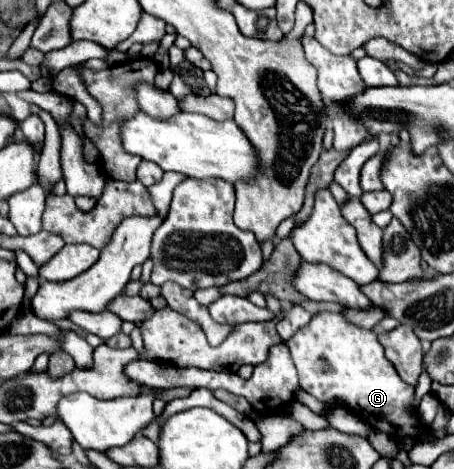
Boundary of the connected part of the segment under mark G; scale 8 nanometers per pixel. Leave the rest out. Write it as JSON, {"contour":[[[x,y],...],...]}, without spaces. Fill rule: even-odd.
{"contour":[[[316,313],[286,345],[296,365],[300,387],[318,401],[340,399],[346,407],[366,417],[374,429],[398,441],[416,439],[426,431],[412,411],[414,387],[398,377],[394,365],[384,357],[384,347],[378,343],[374,331],[356,327],[340,313]]]}

